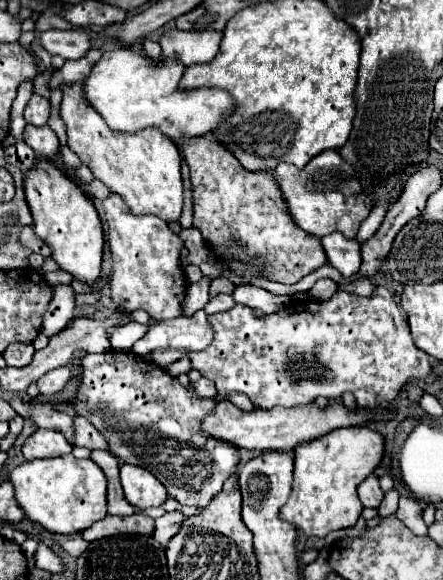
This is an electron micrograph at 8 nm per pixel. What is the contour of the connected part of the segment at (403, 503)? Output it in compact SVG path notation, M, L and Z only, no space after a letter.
M401 497L399 499L399 509L397 509L397 519L403 521L415 535L427 535L427 527L423 523L415 523L415 519L423 519L423 509L417 499L411 497Z

